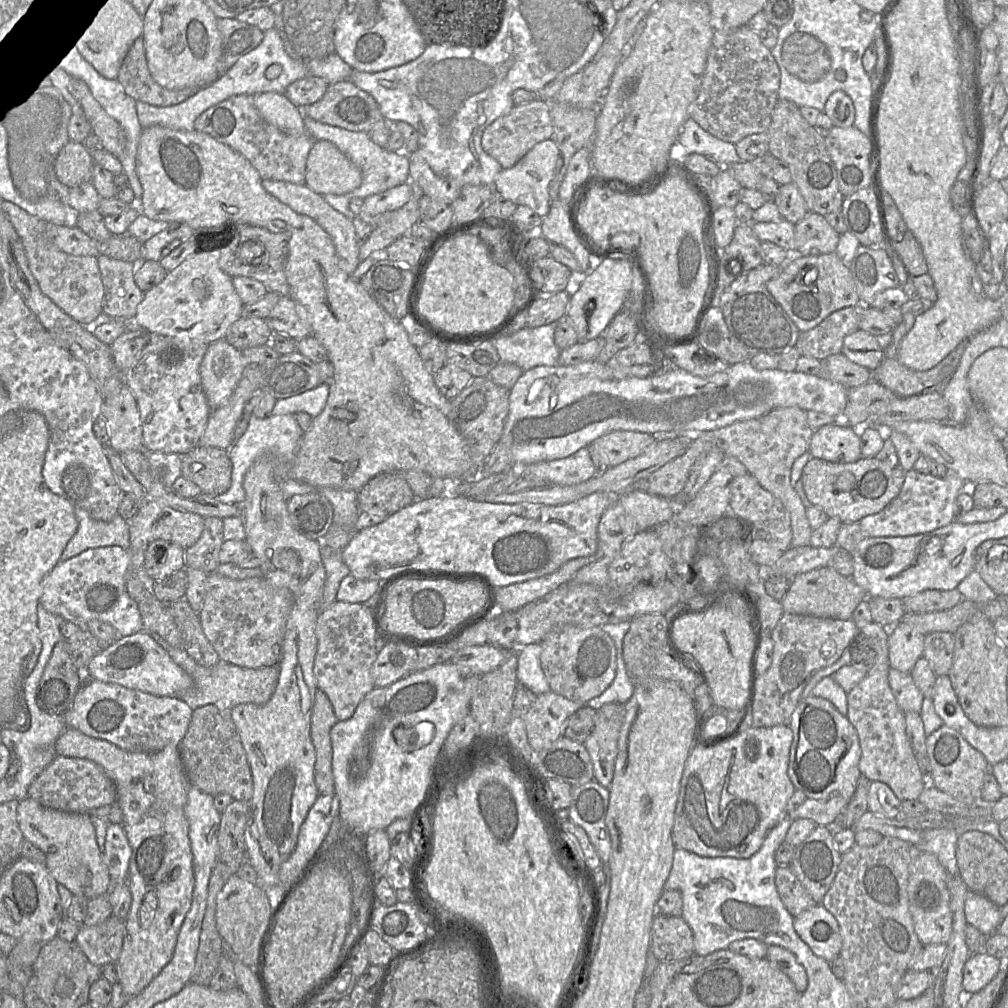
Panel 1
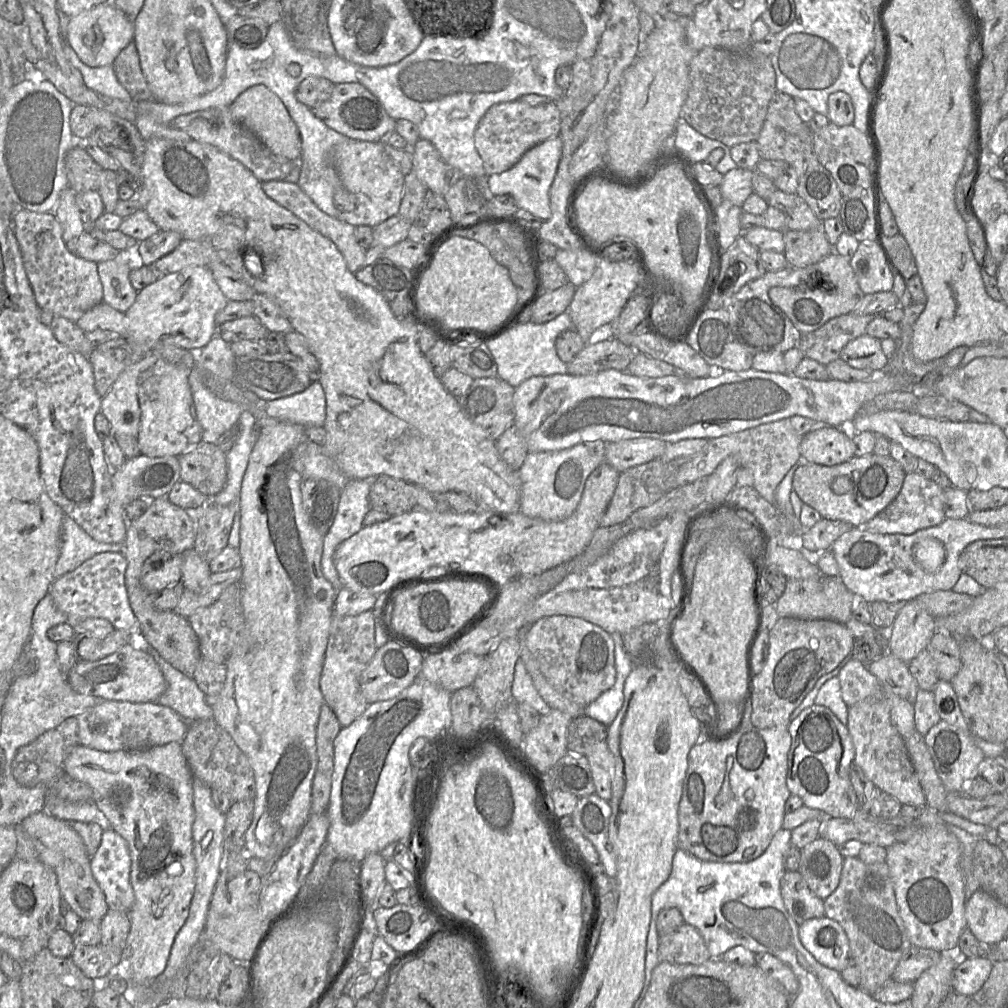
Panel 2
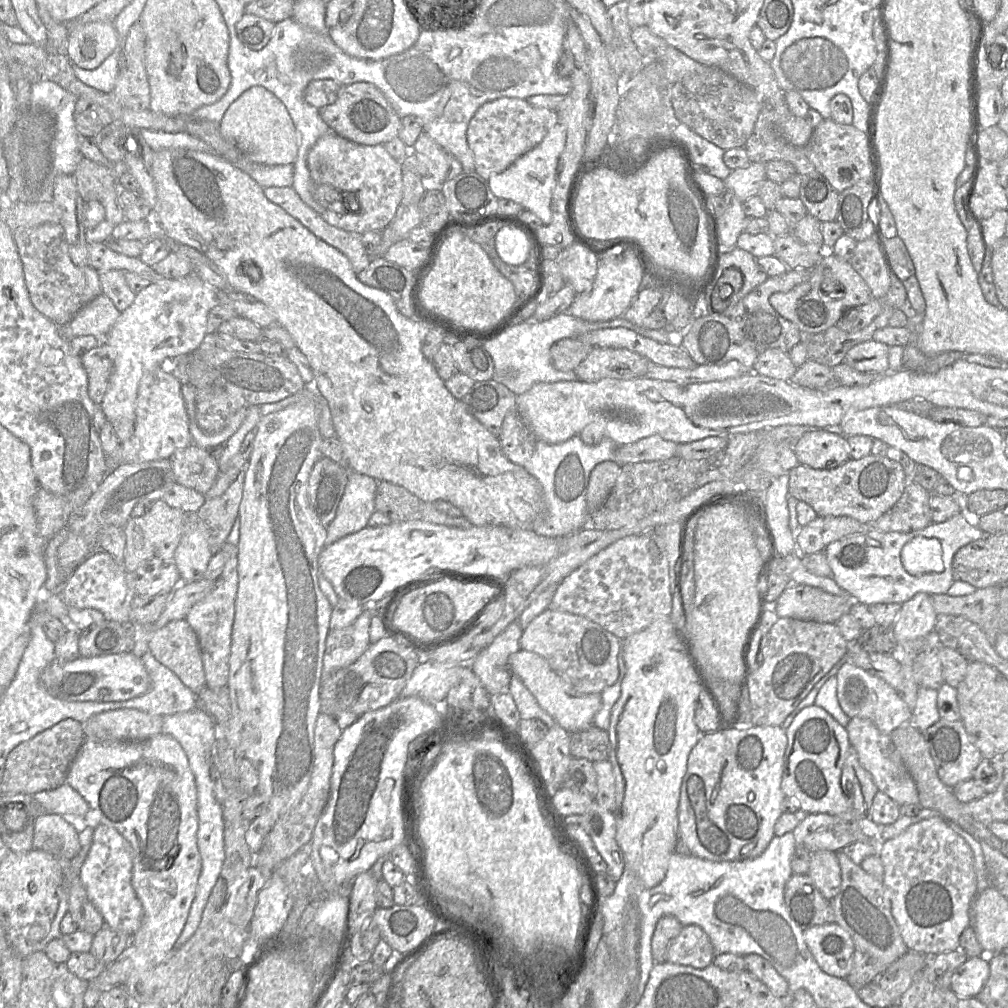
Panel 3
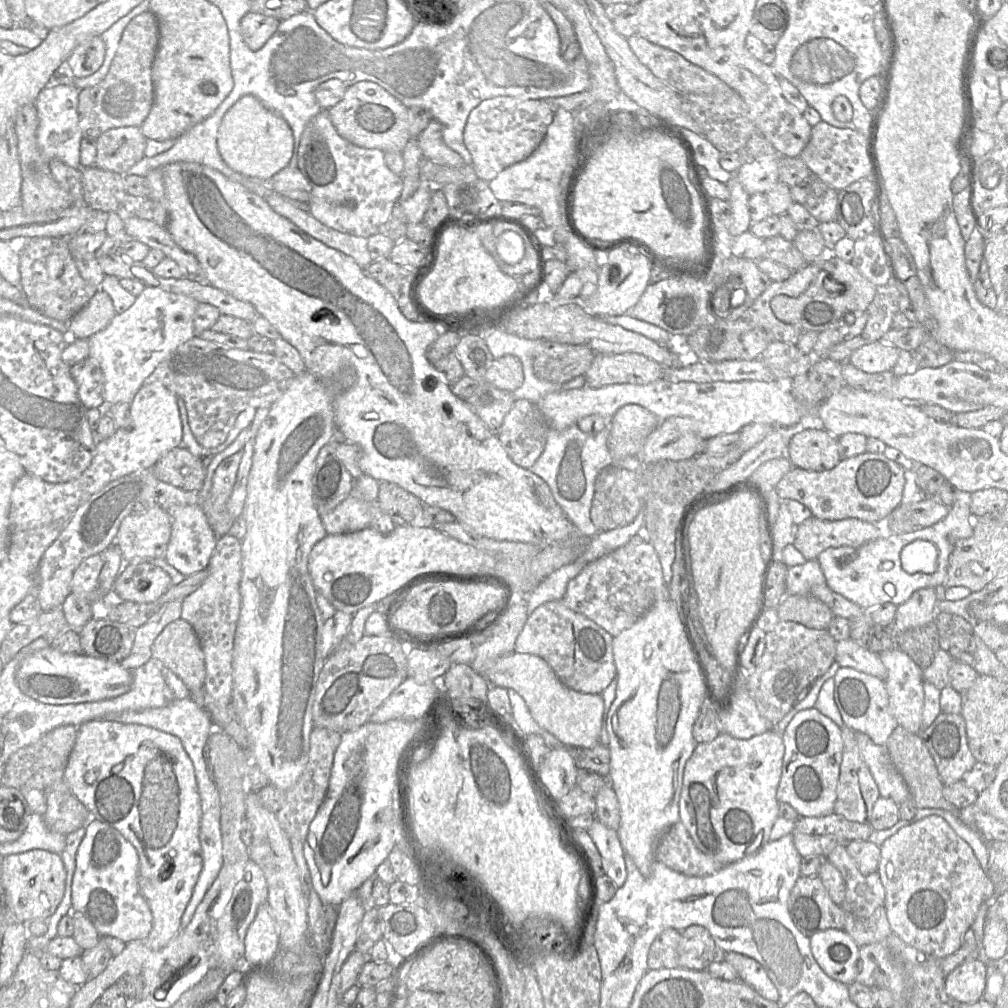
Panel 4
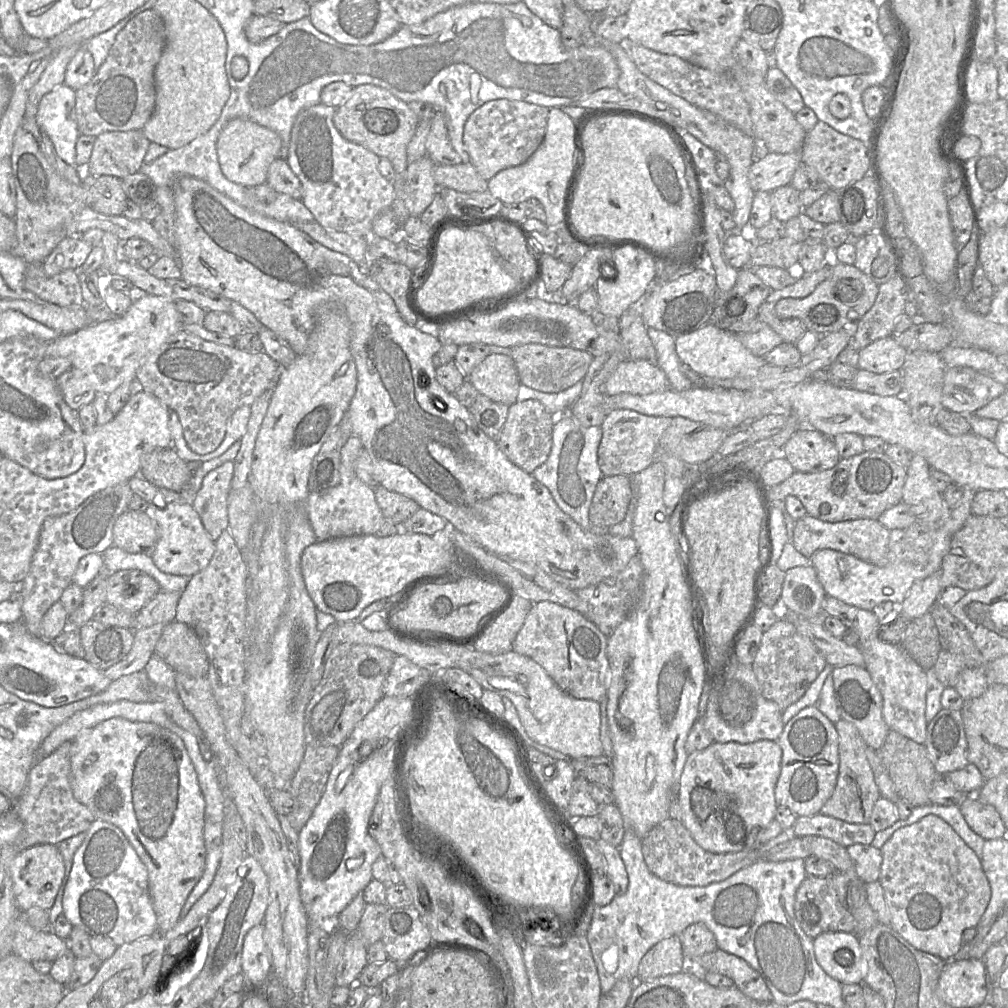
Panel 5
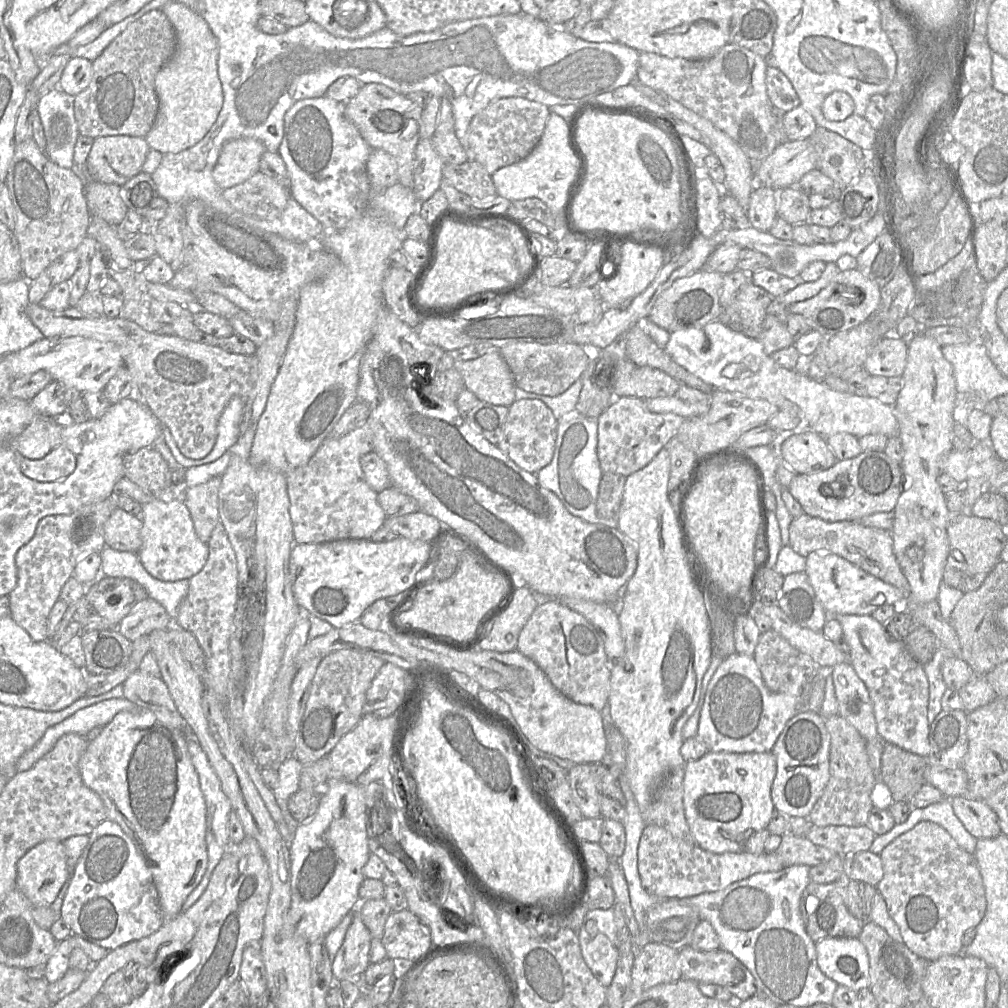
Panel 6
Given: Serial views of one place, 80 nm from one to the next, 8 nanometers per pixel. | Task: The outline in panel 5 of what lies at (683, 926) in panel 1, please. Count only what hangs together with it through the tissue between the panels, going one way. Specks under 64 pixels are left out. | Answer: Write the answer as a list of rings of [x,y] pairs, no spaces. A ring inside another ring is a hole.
[[[704,923],[690,925],[680,935],[680,940],[686,963],[718,948],[714,934]]]

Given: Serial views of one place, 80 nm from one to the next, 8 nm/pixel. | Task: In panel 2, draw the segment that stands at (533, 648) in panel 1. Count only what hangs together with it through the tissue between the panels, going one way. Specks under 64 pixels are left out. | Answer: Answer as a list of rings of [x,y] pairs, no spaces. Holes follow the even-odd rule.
[[[518,659],[514,669],[512,696],[517,704],[528,704],[540,715],[548,714],[551,711],[550,706],[536,690],[532,678],[521,659]]]

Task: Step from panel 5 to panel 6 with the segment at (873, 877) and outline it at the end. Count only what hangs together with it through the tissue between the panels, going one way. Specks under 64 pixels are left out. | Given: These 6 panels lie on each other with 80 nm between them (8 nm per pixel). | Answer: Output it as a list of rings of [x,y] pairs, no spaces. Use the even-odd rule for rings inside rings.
[[[870,850],[847,853],[844,856],[844,873],[847,879],[877,886],[884,875],[880,854]]]

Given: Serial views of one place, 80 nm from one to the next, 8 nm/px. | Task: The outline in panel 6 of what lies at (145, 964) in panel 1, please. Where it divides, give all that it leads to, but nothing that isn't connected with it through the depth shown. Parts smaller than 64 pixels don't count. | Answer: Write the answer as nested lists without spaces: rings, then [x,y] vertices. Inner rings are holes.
[[[139,708],[115,715],[96,738],[89,740],[79,760],[84,784],[100,796],[107,819],[121,826],[151,871],[166,919],[181,913],[185,900],[200,883],[208,866],[206,803],[187,743],[183,731],[166,725],[153,711]]]

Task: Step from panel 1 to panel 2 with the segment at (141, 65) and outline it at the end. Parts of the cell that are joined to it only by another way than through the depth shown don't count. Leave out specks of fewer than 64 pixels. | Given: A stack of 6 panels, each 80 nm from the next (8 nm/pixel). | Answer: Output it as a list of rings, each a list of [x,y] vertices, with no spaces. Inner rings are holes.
[[[133,41],[120,51],[113,66],[120,84],[135,102],[154,100],[141,70],[138,50]]]

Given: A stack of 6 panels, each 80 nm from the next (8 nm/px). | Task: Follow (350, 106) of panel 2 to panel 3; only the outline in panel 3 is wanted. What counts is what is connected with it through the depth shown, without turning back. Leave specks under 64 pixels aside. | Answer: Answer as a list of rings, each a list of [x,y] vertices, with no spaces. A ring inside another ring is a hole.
[[[357,82],[342,86],[337,100],[319,109],[322,120],[332,131],[362,145],[384,145],[398,137],[402,118],[394,111],[384,94],[374,85]]]

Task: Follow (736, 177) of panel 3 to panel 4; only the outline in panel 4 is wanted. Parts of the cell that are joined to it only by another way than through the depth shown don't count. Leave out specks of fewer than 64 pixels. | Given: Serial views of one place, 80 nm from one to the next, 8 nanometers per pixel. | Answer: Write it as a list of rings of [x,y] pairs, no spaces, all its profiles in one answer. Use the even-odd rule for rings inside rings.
[[[772,154],[755,160],[746,160],[736,171],[737,179],[749,195],[766,193],[779,182],[778,163],[780,157],[783,156]]]

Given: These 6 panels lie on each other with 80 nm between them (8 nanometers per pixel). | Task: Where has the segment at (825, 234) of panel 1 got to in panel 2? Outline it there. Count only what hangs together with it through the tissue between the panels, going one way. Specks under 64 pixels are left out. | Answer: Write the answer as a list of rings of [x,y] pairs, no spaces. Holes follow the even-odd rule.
[[[823,228],[809,231],[783,230],[784,256],[788,266],[804,268],[816,264],[833,252]]]

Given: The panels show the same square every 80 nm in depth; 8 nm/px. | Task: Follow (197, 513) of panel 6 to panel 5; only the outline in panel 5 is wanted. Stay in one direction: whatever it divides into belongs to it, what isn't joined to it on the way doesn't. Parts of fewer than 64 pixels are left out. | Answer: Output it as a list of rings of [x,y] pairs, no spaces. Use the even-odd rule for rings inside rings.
[[[234,460],[210,471],[192,500],[193,508],[213,541],[216,541],[224,530],[228,530],[227,498],[233,474]]]

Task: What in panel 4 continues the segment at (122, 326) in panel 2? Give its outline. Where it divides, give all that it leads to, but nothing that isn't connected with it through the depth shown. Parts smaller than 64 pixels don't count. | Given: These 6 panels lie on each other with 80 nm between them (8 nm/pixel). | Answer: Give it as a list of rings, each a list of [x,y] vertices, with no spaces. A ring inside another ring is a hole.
[[[99,289],[67,324],[70,339],[88,339],[105,329],[116,316],[110,296]]]

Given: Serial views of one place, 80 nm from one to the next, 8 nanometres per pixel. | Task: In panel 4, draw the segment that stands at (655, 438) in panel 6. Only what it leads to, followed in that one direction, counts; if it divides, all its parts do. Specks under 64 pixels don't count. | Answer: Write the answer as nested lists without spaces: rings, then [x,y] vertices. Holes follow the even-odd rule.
[[[636,404],[618,409],[608,425],[607,447],[613,460],[638,457],[645,440],[660,423],[656,415]]]

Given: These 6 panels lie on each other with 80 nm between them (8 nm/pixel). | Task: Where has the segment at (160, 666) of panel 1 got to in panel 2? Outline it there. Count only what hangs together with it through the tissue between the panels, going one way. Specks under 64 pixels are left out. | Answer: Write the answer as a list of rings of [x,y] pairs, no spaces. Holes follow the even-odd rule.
[[[134,640],[104,658],[95,661],[78,660],[66,673],[66,678],[76,693],[113,701],[153,702],[166,689],[166,681],[157,662],[145,648],[140,648],[139,641]]]

